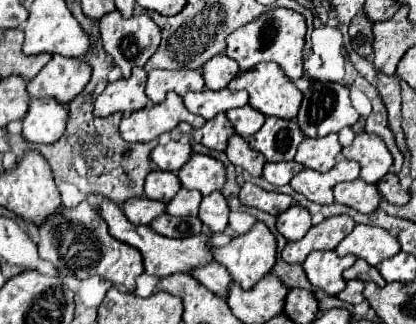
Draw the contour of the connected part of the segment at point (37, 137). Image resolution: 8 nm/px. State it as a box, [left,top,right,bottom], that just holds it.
[23,99,67,143]

